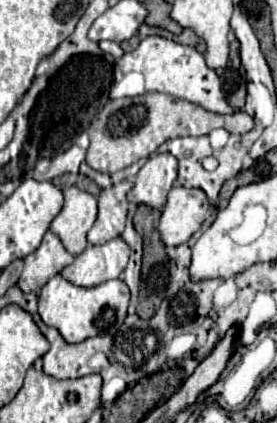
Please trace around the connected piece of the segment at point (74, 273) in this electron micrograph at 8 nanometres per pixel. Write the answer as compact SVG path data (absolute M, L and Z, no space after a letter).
M122 238L108 240L102 246L88 246L82 254L74 258L60 274L76 286L98 286L106 280L118 278L126 268L130 256L130 246Z

